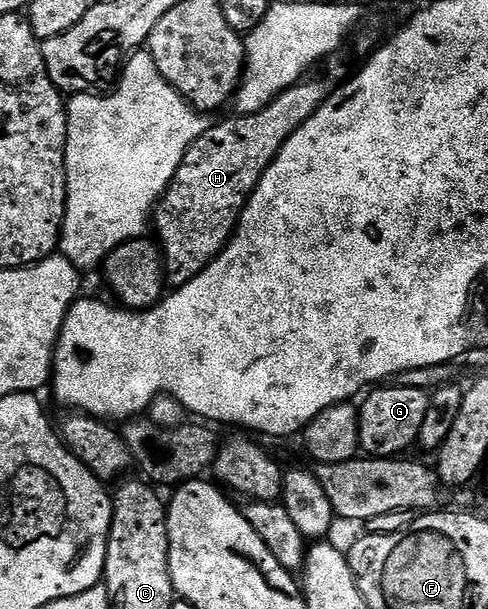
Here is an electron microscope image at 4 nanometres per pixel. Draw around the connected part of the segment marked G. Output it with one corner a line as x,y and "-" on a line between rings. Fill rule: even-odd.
392,384
370,389
364,395
365,403
360,403
357,416
359,424
357,440
360,449
366,455
375,458
395,458
404,455
408,451
405,449
417,442
419,428
423,428
423,416
427,416
429,396
428,390
403,388

